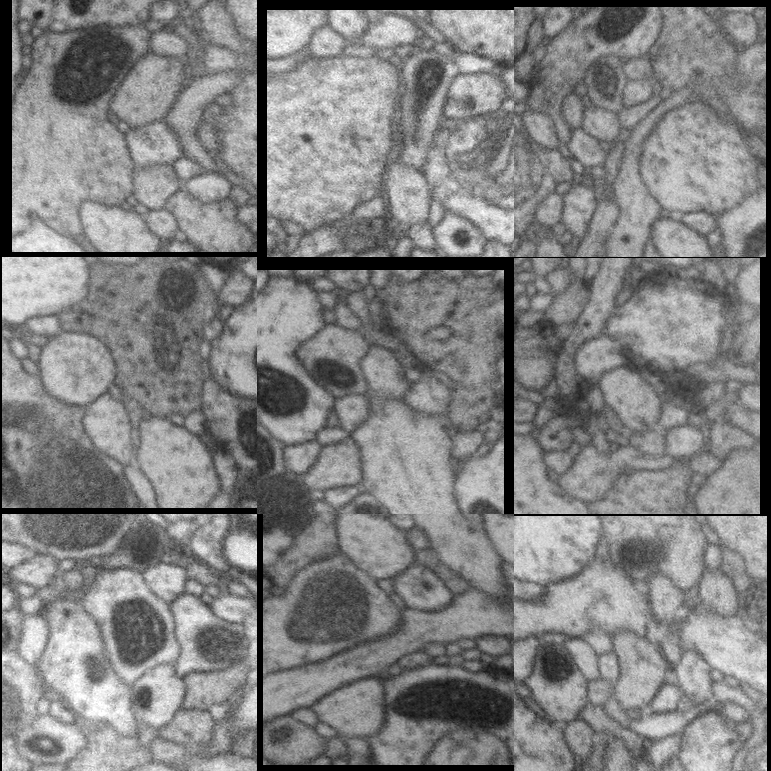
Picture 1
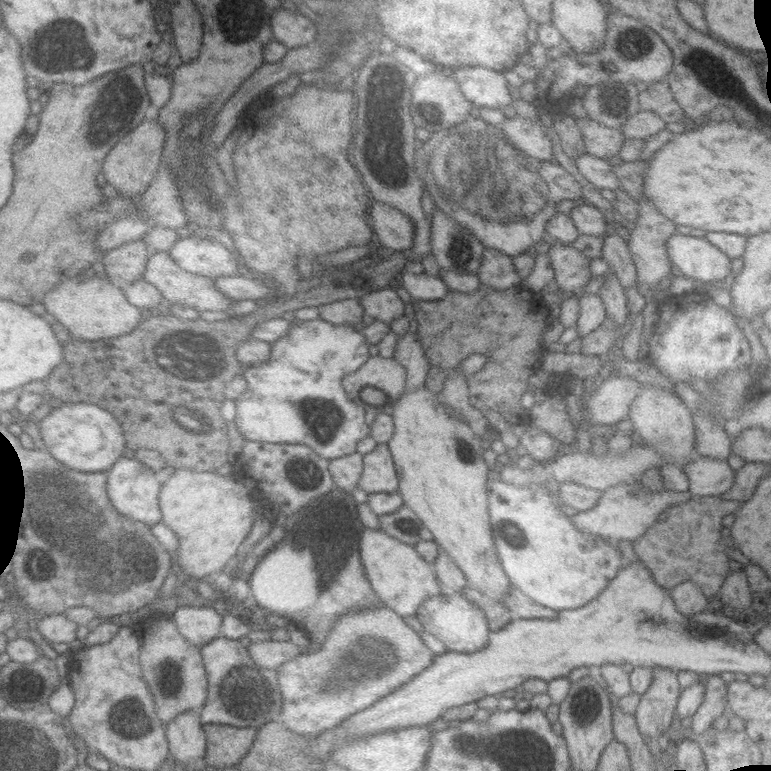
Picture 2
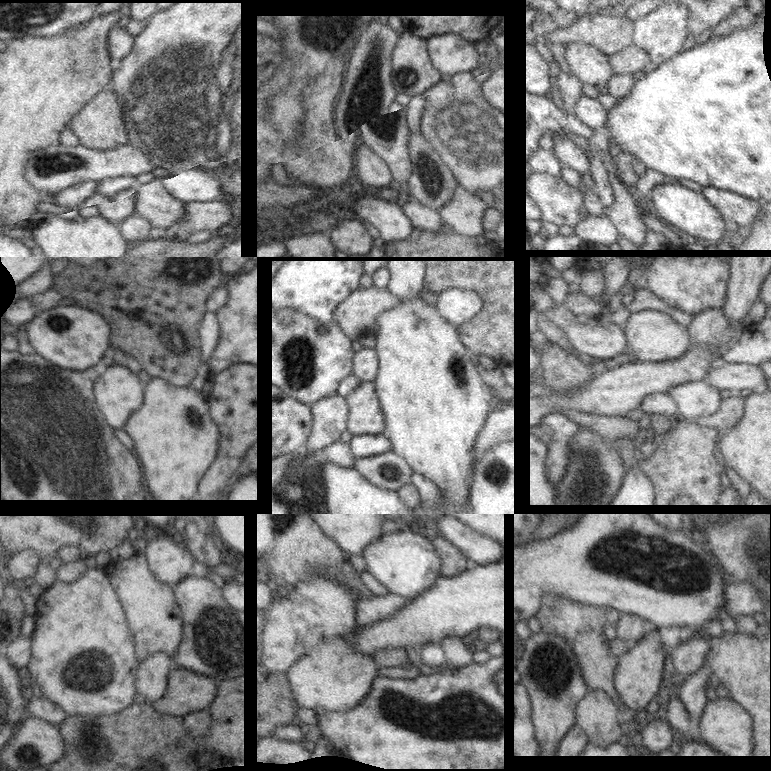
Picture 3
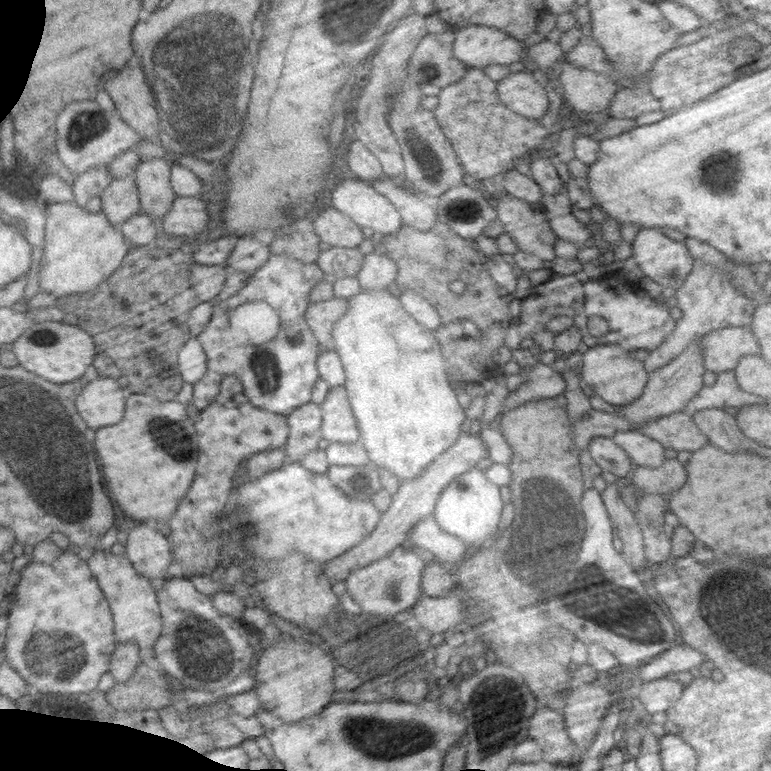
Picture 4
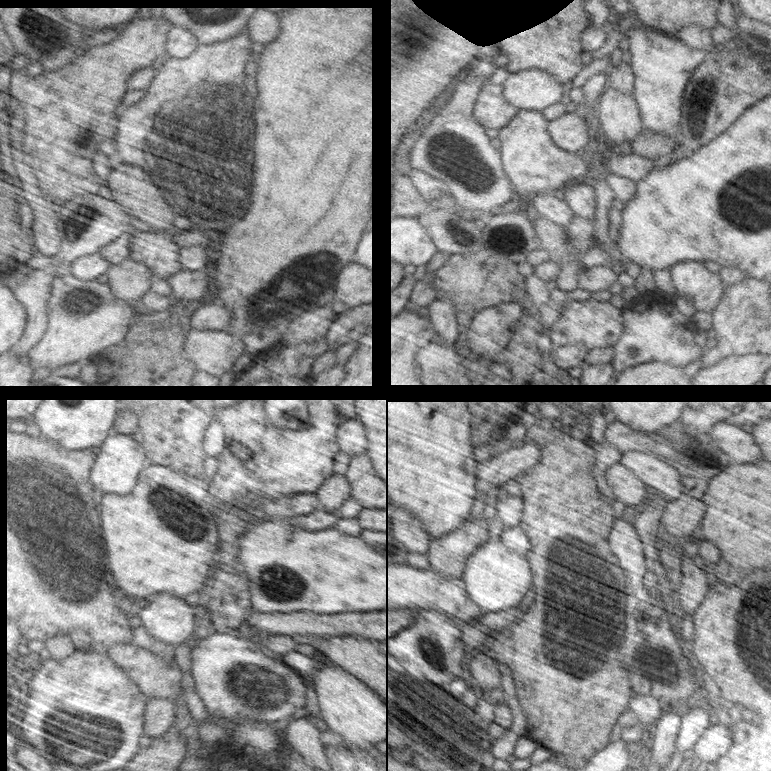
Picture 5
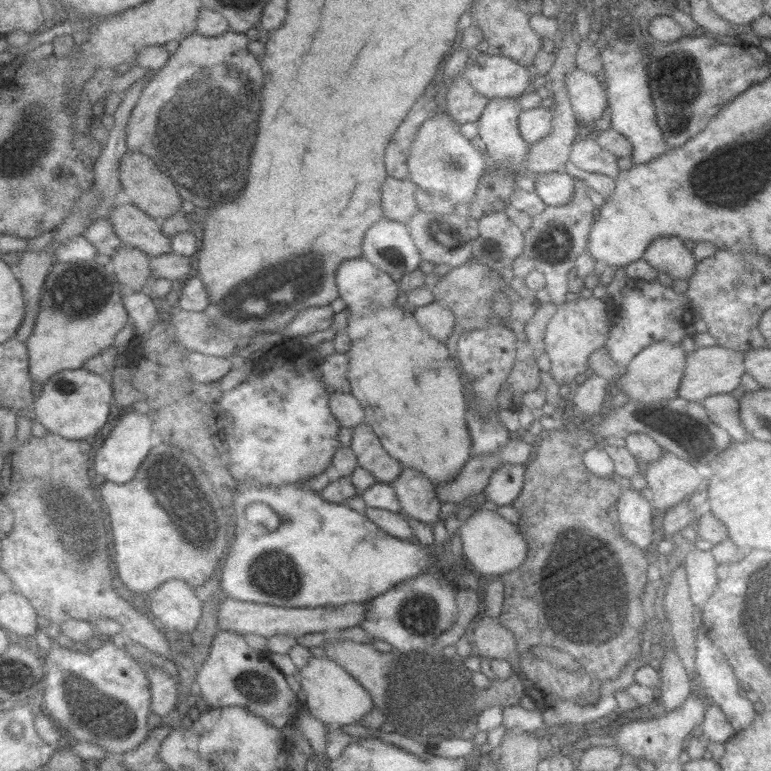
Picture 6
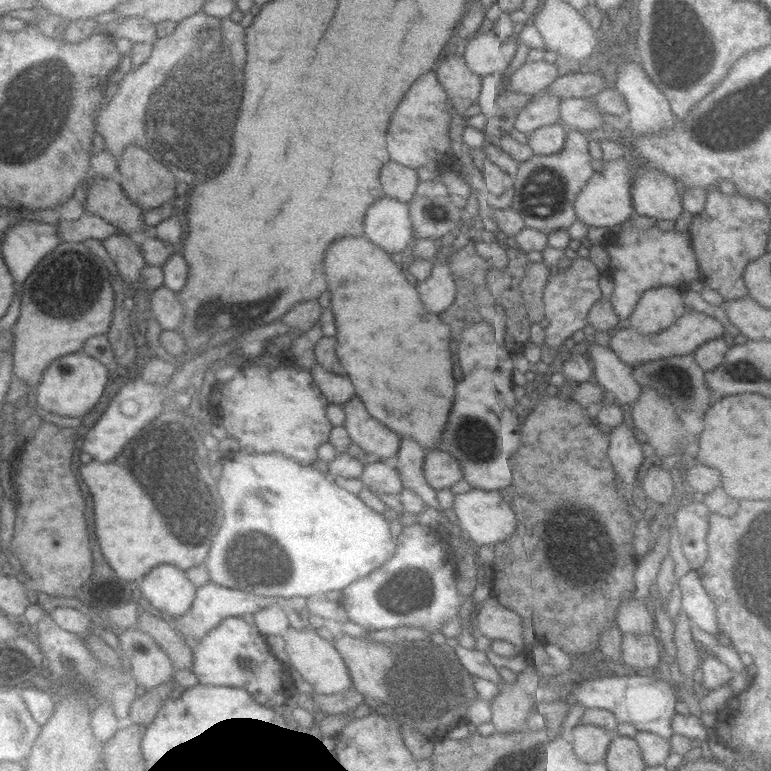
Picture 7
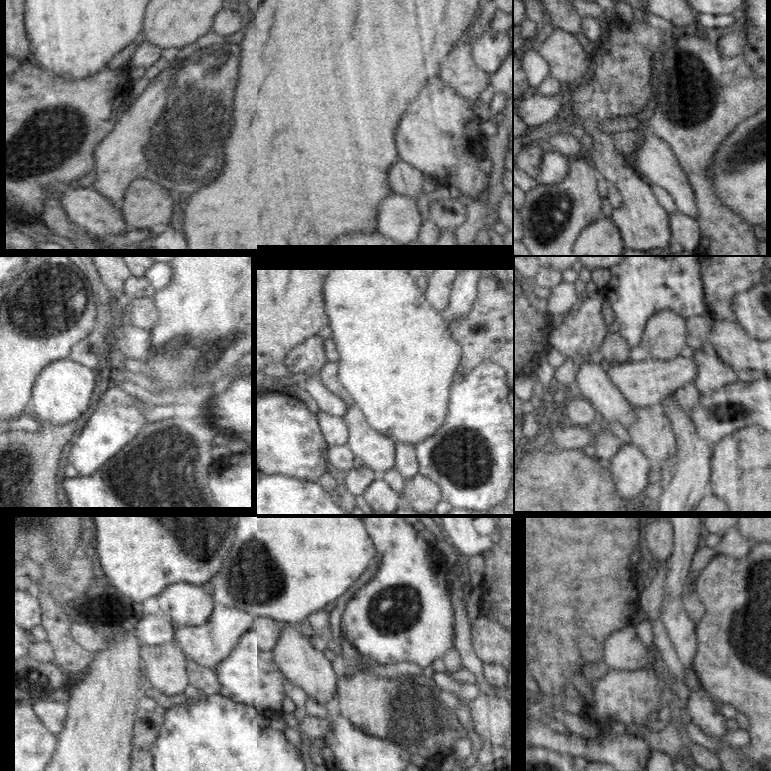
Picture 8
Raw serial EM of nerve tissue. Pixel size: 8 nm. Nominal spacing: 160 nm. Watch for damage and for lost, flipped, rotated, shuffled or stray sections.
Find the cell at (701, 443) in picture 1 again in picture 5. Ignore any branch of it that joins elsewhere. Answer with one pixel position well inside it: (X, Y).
(659, 475)

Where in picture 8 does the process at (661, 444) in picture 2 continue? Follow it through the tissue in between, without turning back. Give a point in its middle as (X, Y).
(666, 331)

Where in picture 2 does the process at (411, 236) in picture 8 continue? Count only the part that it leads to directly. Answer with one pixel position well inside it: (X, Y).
(422, 286)

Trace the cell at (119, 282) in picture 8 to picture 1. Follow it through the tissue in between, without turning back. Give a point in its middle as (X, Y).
(152, 185)

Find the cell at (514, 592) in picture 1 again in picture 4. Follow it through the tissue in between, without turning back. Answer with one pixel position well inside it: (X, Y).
(426, 533)

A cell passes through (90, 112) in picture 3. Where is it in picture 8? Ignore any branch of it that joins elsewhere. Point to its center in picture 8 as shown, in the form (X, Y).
(147, 205)

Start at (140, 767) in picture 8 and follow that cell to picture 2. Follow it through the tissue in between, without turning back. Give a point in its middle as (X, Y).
(226, 747)

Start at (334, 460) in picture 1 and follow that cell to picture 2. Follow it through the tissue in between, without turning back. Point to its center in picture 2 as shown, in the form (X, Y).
(380, 475)

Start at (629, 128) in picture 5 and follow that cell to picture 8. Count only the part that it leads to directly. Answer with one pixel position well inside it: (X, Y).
(566, 59)

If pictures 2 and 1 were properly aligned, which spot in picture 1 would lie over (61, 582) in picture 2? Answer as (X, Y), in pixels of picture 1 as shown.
(28, 520)

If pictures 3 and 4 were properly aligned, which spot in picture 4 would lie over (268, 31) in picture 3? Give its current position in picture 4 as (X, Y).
(289, 14)

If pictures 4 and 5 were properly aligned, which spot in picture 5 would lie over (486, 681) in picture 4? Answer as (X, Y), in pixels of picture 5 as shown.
(539, 770)

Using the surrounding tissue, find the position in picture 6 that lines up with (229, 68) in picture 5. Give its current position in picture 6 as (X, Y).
(250, 58)

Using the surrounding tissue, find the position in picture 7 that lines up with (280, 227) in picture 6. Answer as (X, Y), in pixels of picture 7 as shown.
(278, 211)

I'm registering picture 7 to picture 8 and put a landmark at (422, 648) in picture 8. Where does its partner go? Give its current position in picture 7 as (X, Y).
(429, 624)

